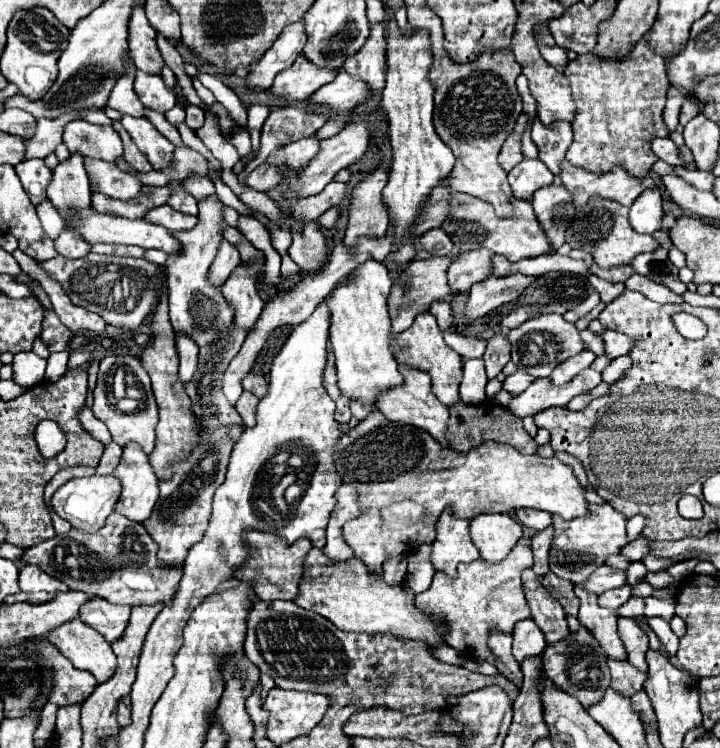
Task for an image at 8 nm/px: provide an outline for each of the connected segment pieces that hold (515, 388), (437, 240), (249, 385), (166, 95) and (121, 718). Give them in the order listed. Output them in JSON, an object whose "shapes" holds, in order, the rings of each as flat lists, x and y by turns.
{"shapes":[[[516,371,514,375,506,377,504,389,506,389,508,393,512,393,512,395,520,395,522,391,526,391,534,380,535,378,531,375,526,375,526,373,522,373,522,371]],[[430,229,426,235,422,235,422,249,428,255,450,255,454,249,450,243,450,237,442,229]],[[250,373,246,379,244,379,244,389,254,393,258,399,262,399,266,393,268,393,268,381,262,377,262,375,256,375,256,373]],[[136,71,134,91,144,107,158,113,166,113,176,105,174,93,164,85,160,75,146,75,142,71]],[[126,695,124,699,118,701,116,715,118,715,118,723,120,723,120,727,124,727,126,723,130,723,130,697,128,697,128,695]]]}

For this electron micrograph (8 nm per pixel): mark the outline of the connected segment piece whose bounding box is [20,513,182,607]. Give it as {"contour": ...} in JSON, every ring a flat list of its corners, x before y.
{"contour":[[112,513,96,535,70,529,66,535,56,535,26,549,20,563,36,565,50,577,66,583,72,591,102,597,114,605,164,603,170,607,182,579,182,565,178,565,178,571,172,571,176,565,162,563,156,553,158,543,148,535,142,523]]}

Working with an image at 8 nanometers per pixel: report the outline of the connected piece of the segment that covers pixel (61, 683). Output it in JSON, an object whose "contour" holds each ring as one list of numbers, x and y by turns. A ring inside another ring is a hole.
{"contour":[[40,641,38,643,38,651,40,655,52,663,54,667,54,689,50,695,50,701,58,707,64,705,82,705,94,691,94,687,98,685,98,681,94,679,94,675,76,669,64,655,60,655,60,651,50,645,48,641]]}

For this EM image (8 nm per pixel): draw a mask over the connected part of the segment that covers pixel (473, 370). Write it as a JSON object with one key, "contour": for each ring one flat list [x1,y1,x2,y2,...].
{"contour":[[468,359,464,363,464,379,460,383,460,399,470,405,478,405,486,399,484,387,488,383,484,361,482,359]]}

